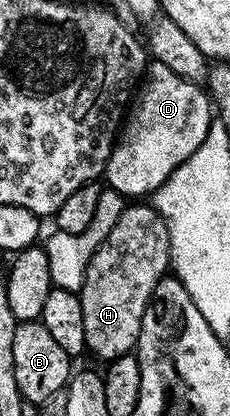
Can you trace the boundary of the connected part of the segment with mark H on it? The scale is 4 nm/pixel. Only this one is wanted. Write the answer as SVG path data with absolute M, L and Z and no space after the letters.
M147 202L124 207L121 218L105 234L101 246L89 258L83 289L79 291L81 314L85 314L86 351L110 362L128 355L138 345L145 306L171 263L169 230L161 214Z

